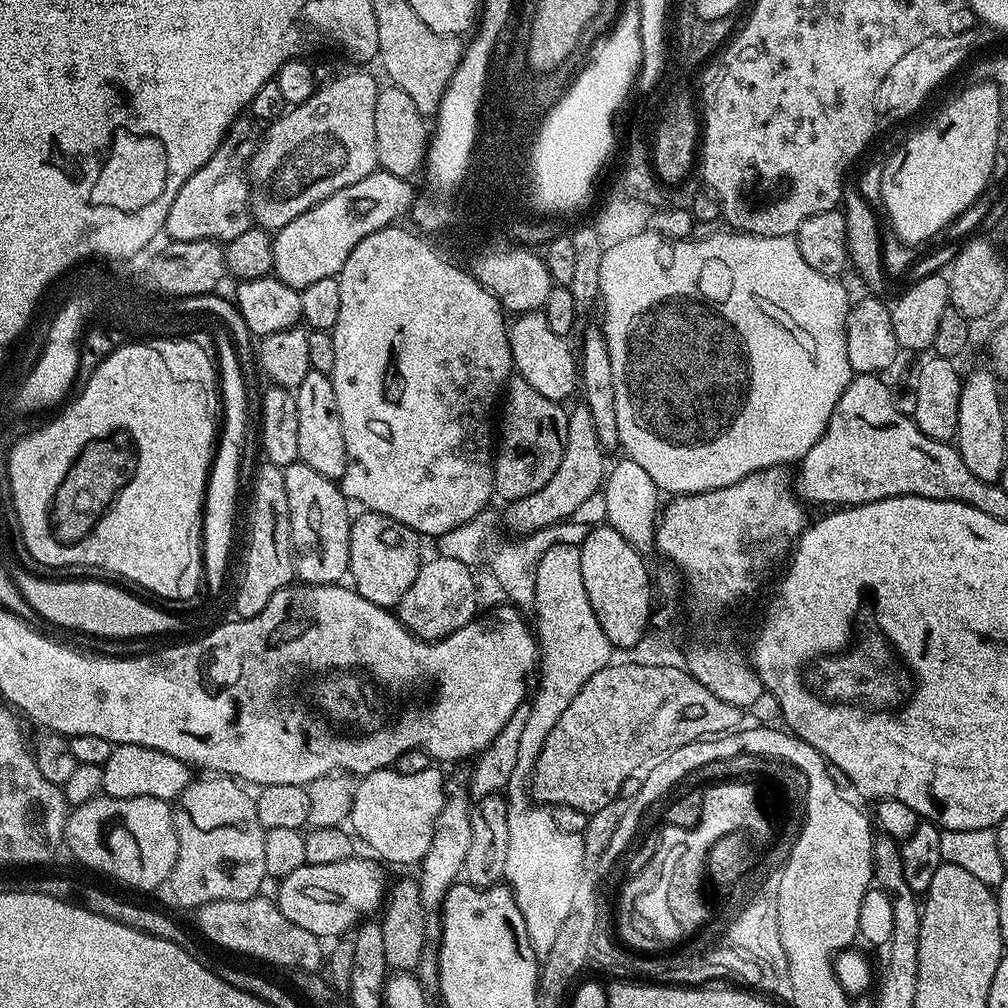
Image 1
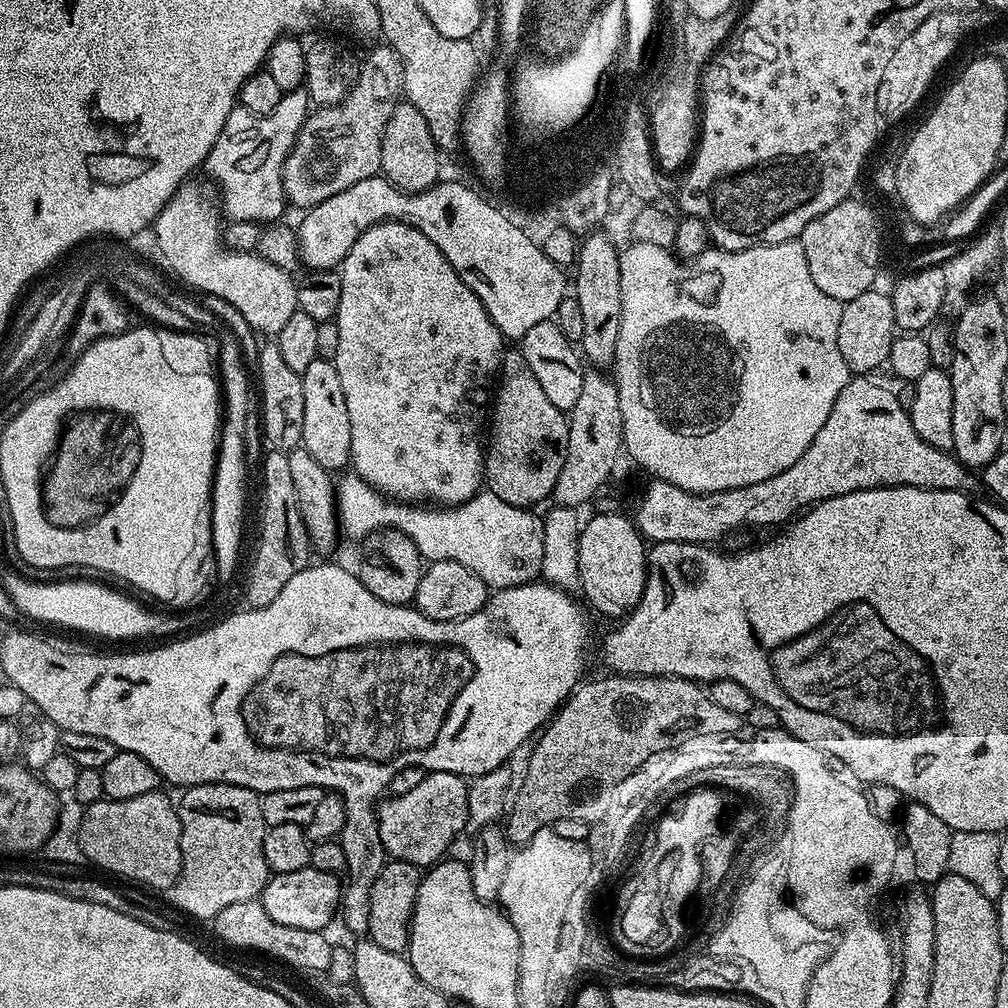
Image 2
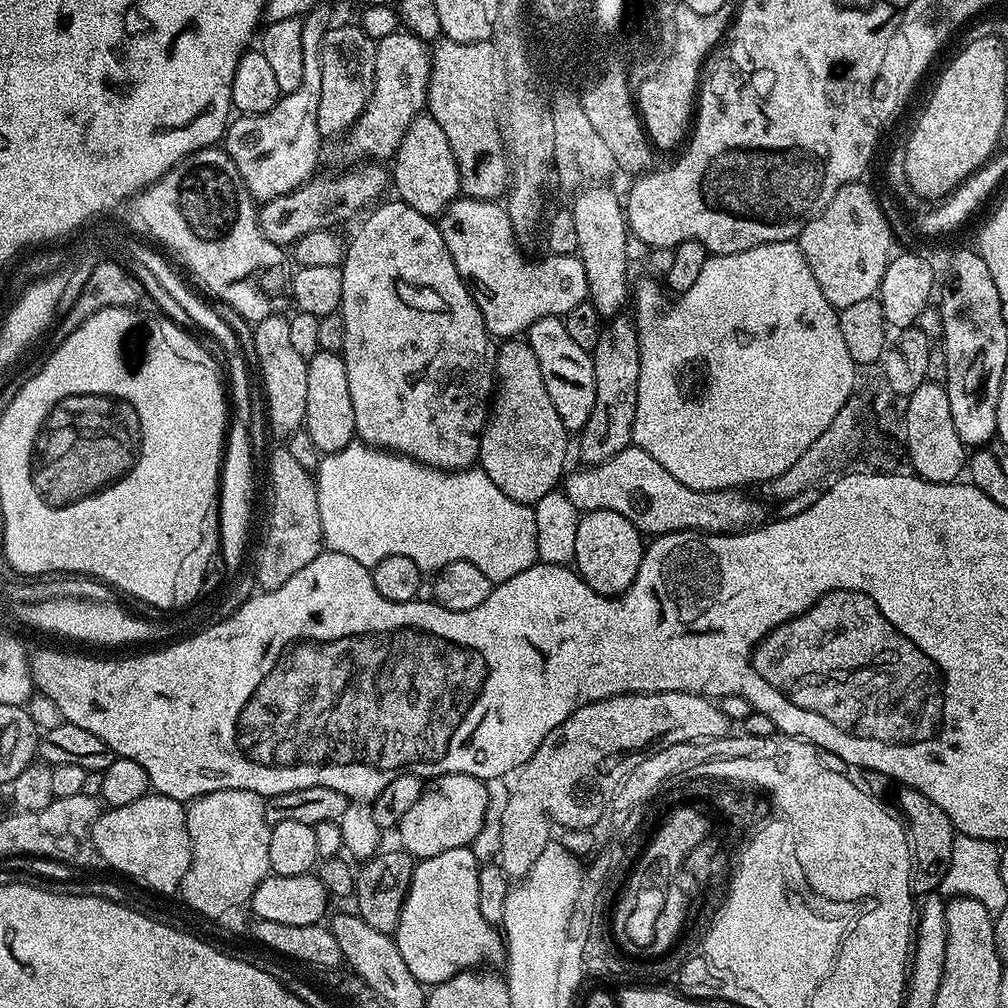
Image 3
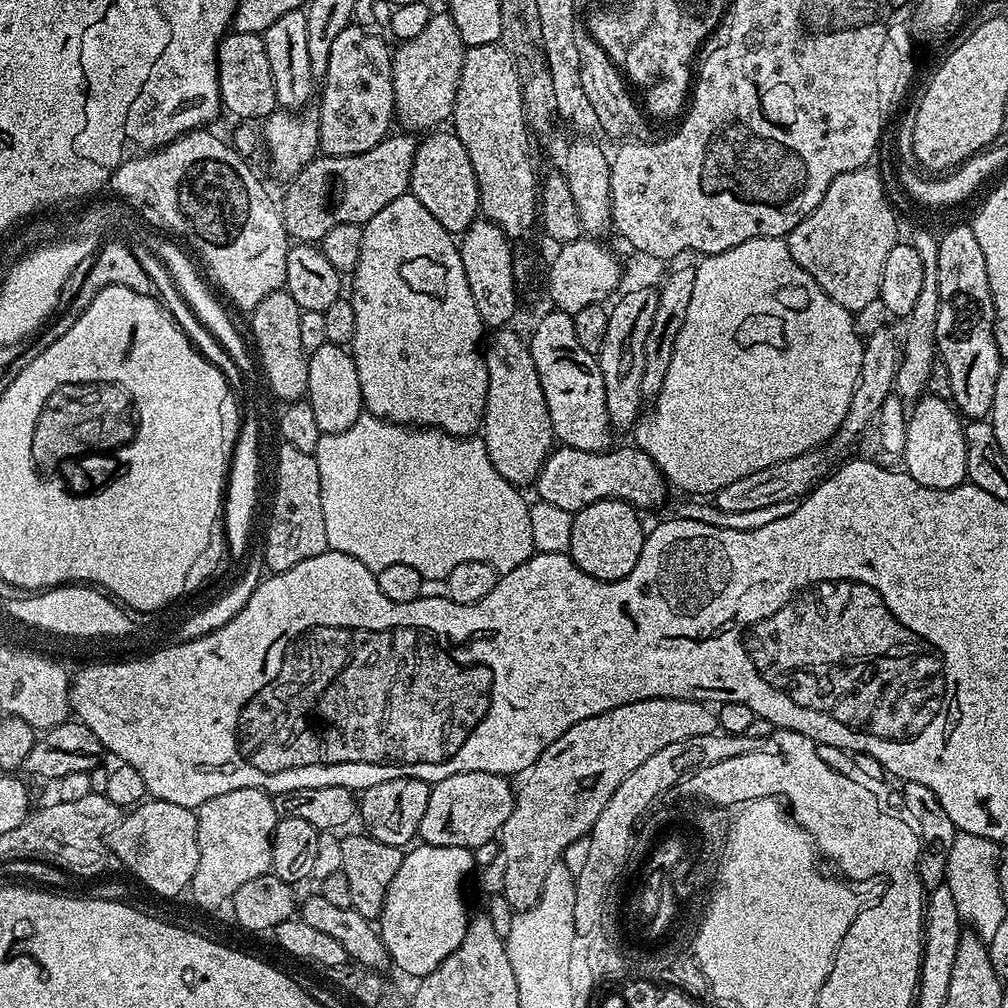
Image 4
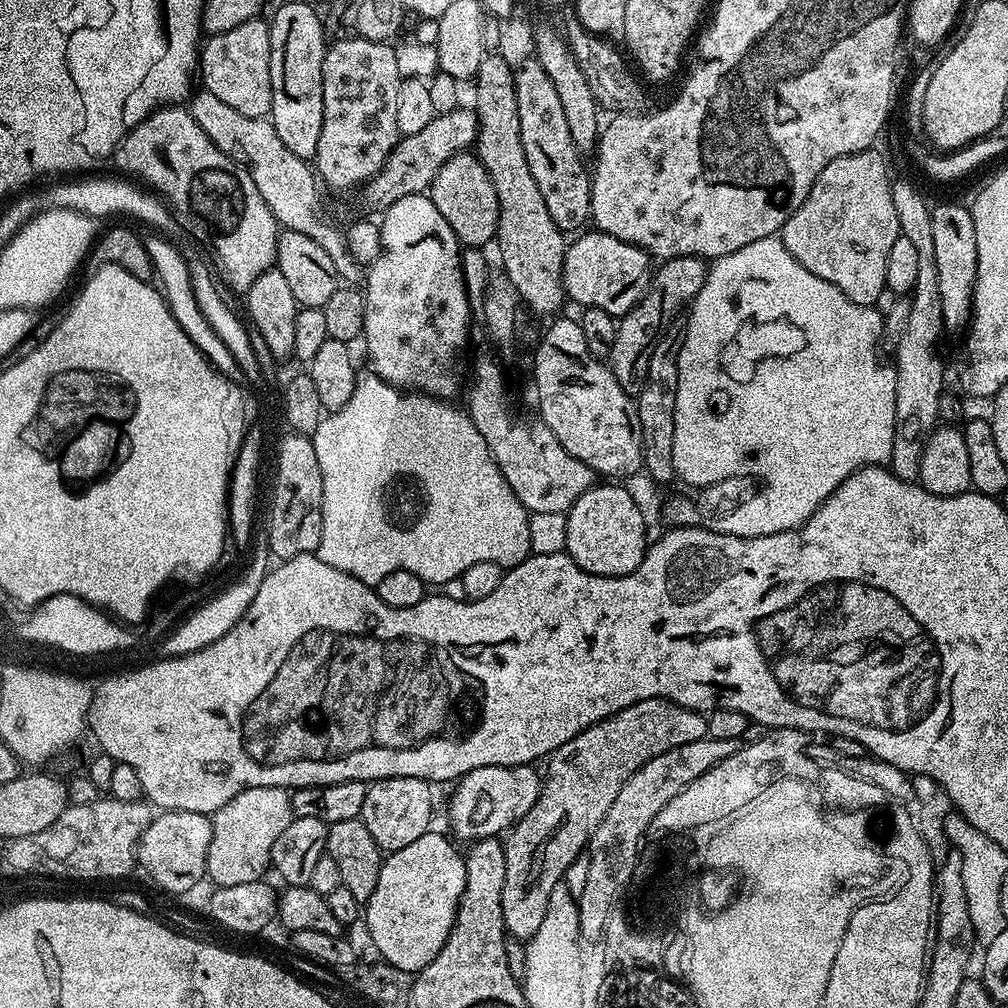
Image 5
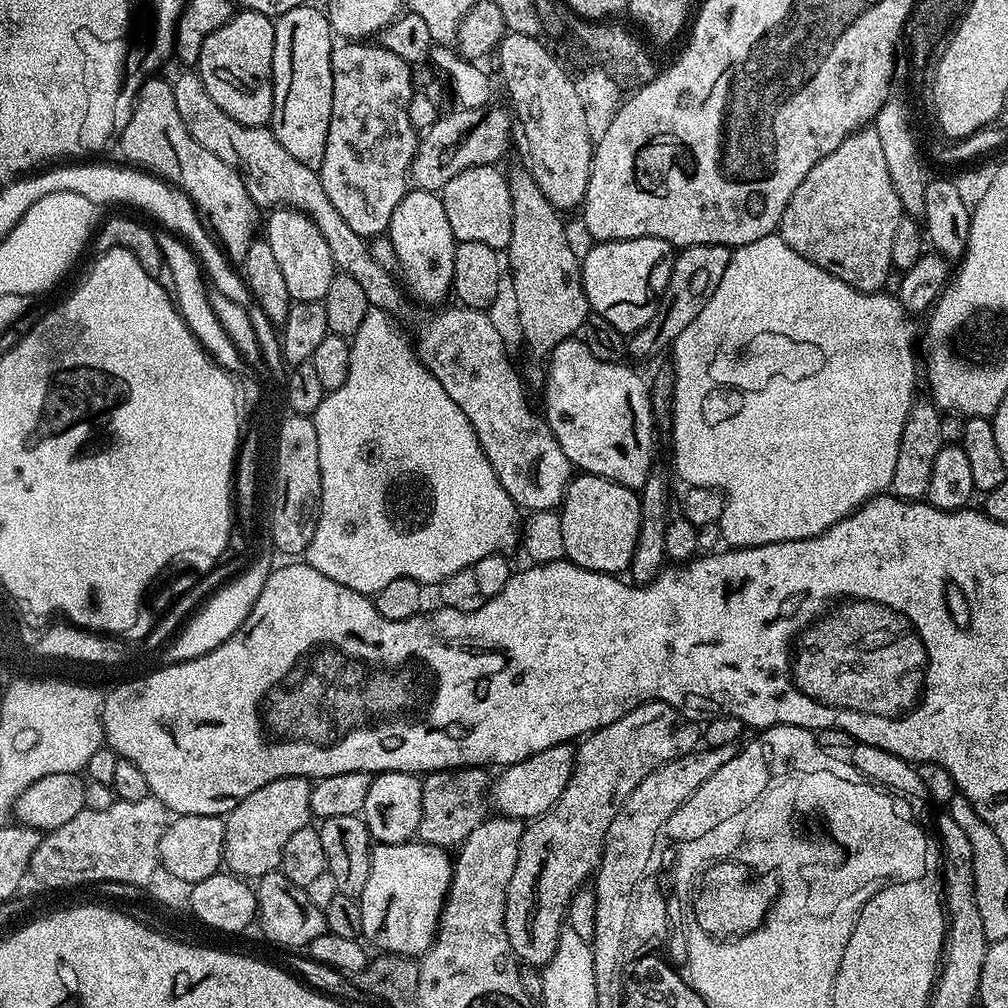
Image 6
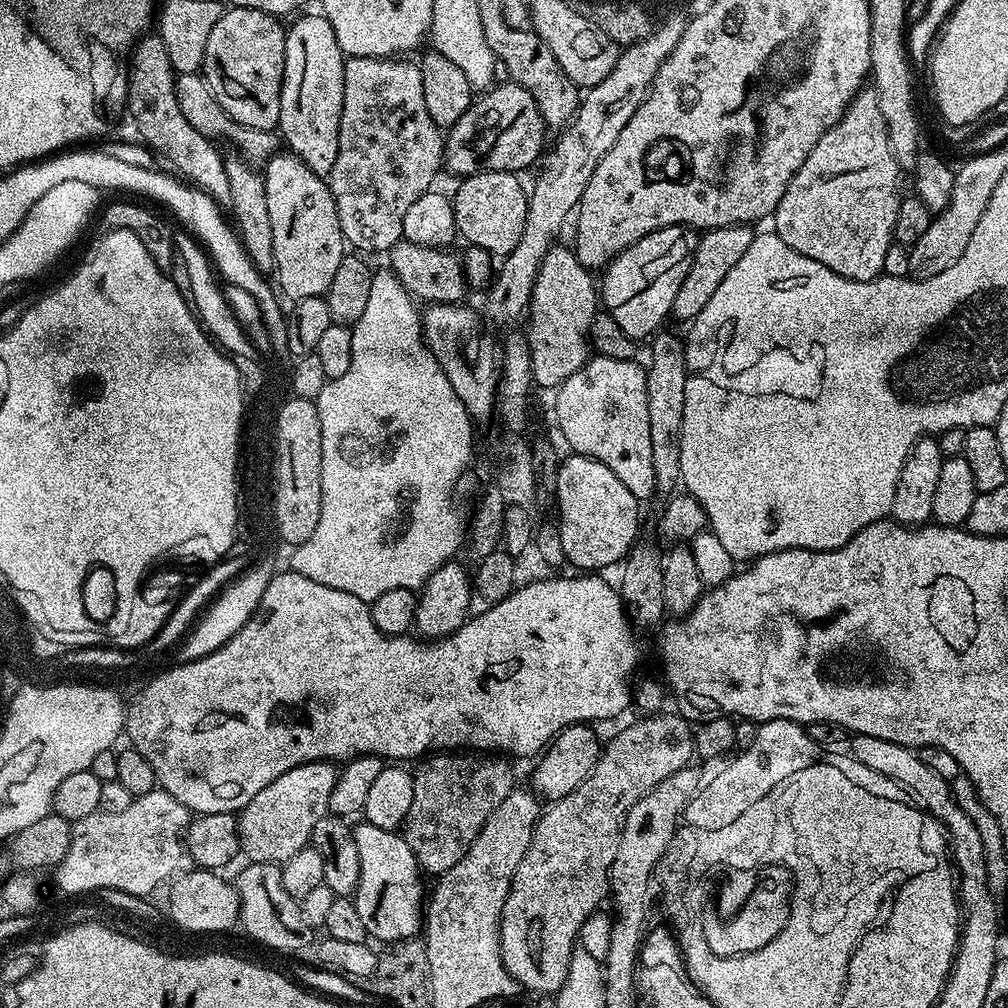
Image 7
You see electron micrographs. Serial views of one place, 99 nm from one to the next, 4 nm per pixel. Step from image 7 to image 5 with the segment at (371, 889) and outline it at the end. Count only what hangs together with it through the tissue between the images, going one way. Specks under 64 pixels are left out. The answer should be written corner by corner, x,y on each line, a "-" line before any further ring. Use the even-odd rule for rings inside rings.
429,830
426,834
422,834
422,838
418,838
418,842
410,842
410,846
402,846
402,850
387,853
387,855
383,857
380,873
378,874
378,886
374,886
374,894
370,894
370,898
366,902
366,907
362,912
363,923
368,923
368,936
372,939
373,946
380,951
379,959
385,964
398,966
398,970
406,970
413,974
421,972
427,964
434,962
438,950
442,950
446,938
452,933
452,927
456,921
456,911
458,910
460,899
466,886
466,862
464,861
462,852
459,852
459,850
451,844
453,841
449,839
447,835
444,837
442,833
436,831
437,830

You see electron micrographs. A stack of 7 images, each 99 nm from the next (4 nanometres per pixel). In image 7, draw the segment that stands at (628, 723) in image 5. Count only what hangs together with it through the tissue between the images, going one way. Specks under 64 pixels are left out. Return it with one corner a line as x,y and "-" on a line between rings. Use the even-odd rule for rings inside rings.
668,710
661,711
659,714
648,714
640,719
644,720
636,720
633,724
626,725
609,744
607,741
601,747
600,757
594,766
594,770
573,792
566,794
566,798
551,801
541,811
540,820
536,823
536,829
530,838
530,846
526,846
526,854
522,854
522,862
518,862
518,870
516,871
515,878
512,880
510,894
506,894
506,902
502,906
502,914
500,915
500,953
502,953
502,962
506,966
508,973
520,983
521,988
527,990
529,993
555,994
560,991
560,987
566,982
566,974
570,970
572,950
577,947
582,922
603,905
600,904
603,900
605,903
609,899
608,875
612,869
614,854
618,854
618,846
616,843
620,841
620,828
624,825
626,814
632,809
634,802
638,802
638,798
642,798
650,790
654,790
654,786
658,786
658,782
670,778
670,774
678,774
678,770
687,768
693,763
694,749
692,746
692,733
694,728
691,723
679,714
673,714
671,716

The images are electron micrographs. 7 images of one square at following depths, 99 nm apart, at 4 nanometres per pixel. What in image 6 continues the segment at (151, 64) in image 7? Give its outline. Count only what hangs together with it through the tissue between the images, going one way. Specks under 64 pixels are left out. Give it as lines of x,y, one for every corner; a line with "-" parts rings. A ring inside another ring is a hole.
149,78
140,85
132,104
130,122
126,122
118,137
118,145
120,144
128,159
125,161
181,188
228,259
233,262
243,261
246,250
250,250
257,235
258,205
250,198
240,174
226,162
222,162
218,154
210,154
210,150
206,150
206,146
202,146
202,142
198,142
198,138
194,138
190,130
186,130
186,122
182,122
182,114
178,114
178,102
172,93
173,81
156,79

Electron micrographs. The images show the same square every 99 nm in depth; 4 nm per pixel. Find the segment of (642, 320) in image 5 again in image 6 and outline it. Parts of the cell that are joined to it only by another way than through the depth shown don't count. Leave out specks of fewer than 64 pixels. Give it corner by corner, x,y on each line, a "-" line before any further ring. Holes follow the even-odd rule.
695,244
689,248
679,249
676,261
670,274
670,282
664,293
660,295
660,305
656,307
654,318
642,326
642,330
631,333
626,348
636,356
652,356
669,347
672,341
698,318
698,314
710,302
718,282
722,282
722,274
726,274
726,266
730,266
733,249
717,244

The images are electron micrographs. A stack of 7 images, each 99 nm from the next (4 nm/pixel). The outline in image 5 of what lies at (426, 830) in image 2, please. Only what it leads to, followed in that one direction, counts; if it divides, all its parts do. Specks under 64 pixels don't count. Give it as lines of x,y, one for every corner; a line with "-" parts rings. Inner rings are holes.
515,764
509,768
482,766
461,776
455,781
453,788
456,789
448,804
448,824
453,832
451,835
461,836
467,842
475,842
507,833
517,820
528,813
530,806
538,802
542,776
534,769
532,764

